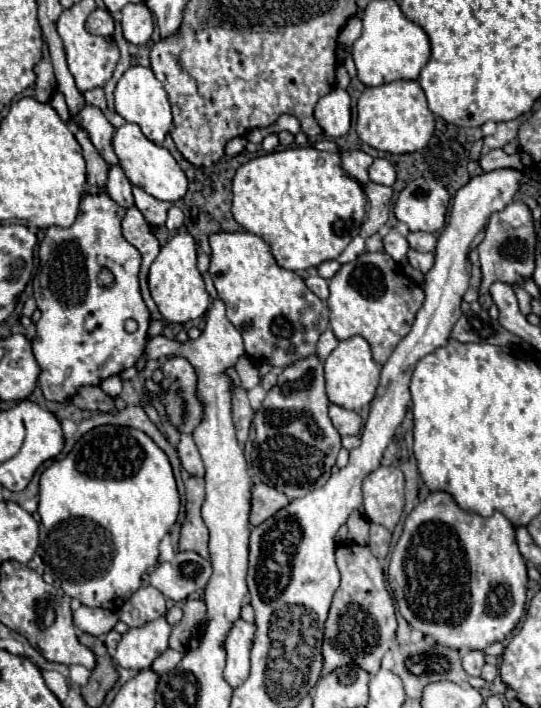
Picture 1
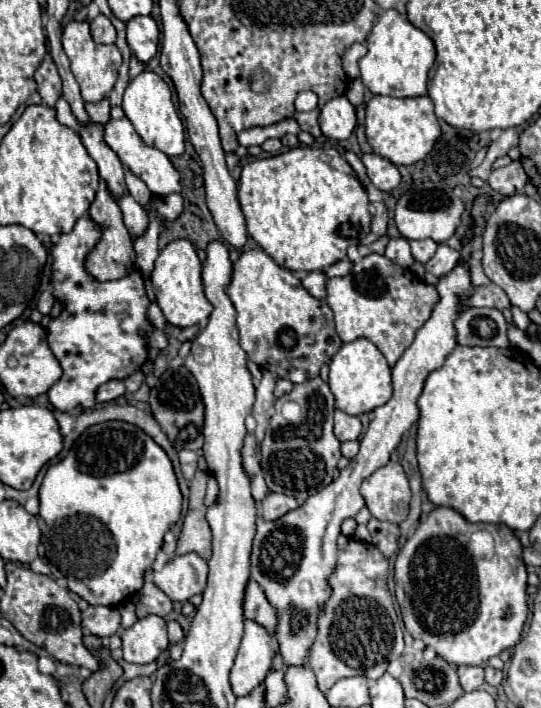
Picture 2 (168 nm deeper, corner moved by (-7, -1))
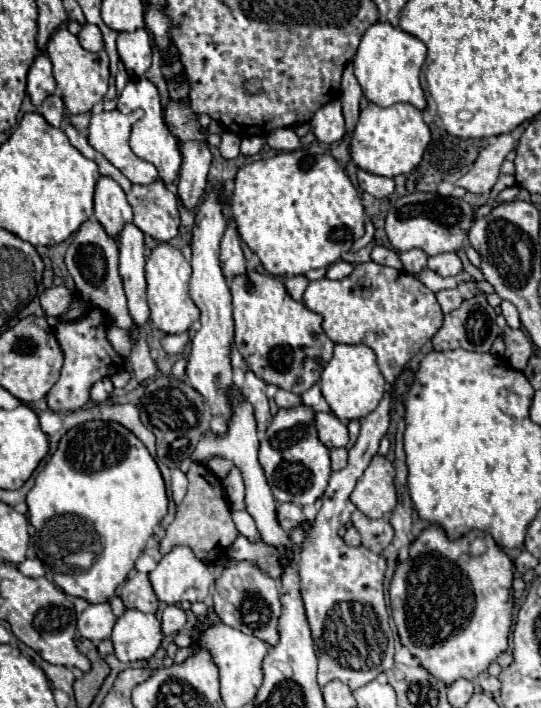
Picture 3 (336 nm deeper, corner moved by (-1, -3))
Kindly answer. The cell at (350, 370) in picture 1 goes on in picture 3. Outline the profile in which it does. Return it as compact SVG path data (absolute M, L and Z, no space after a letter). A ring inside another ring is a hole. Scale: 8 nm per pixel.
M337 344L333 358L325 366L319 382L323 398L331 406L331 412L343 422L365 418L379 406L385 394L385 378L377 366L377 356L365 344Z

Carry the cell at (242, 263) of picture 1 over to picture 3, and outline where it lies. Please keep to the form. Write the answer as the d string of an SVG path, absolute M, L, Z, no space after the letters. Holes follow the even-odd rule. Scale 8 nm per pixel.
M247 270L231 278L235 346L249 364L249 370L267 384L275 384L293 394L307 392L321 376L333 356L335 342L321 328L323 318L311 312L303 302L289 296L283 282L271 274Z

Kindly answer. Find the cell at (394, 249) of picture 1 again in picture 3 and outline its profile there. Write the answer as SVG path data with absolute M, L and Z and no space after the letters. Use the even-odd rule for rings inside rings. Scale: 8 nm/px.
M375 246L371 252L371 260L377 264L383 264L383 266L391 266L391 268L399 268L399 270L403 268L399 254L391 248L385 248L385 246Z

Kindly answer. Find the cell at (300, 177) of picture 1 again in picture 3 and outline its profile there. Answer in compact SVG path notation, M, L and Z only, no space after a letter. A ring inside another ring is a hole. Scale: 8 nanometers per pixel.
M307 150L277 152L275 156L269 156L265 160L255 160L255 162L249 162L249 164L241 166L237 170L237 176L235 176L235 190L233 190L233 196L231 196L231 214L233 214L233 220L237 224L241 240L259 256L259 260L265 266L265 270L269 274L273 274L273 276L295 276L295 274L305 274L305 272L309 272L313 268L327 268L327 266L331 266L333 262L337 262L341 258L343 252L351 250L351 244L357 238L363 236L363 220L365 220L361 198L359 198L355 186L351 184L349 176L345 174L345 170L339 166L339 162L331 154L315 154L315 156L311 156Z

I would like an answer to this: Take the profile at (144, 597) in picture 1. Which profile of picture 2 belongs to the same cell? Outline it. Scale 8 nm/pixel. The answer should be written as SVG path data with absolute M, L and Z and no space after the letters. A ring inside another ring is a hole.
M145 580L139 594L141 598L137 602L137 618L145 618L149 614L157 614L165 618L173 610L171 600L161 590L157 590L157 586L153 586L151 580Z

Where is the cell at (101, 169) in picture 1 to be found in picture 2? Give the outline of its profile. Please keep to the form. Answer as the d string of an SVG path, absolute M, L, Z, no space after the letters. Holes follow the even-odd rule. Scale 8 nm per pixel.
M103 180L99 182L99 190L97 190L97 196L95 196L95 202L89 208L89 218L101 228L101 238L97 240L95 248L87 254L85 270L89 272L89 276L93 276L99 282L123 278L125 274L129 274L135 268L135 250L133 250L131 236L125 230L125 224L123 224L123 218L121 218L121 208L111 198L111 194L107 190L107 184Z

